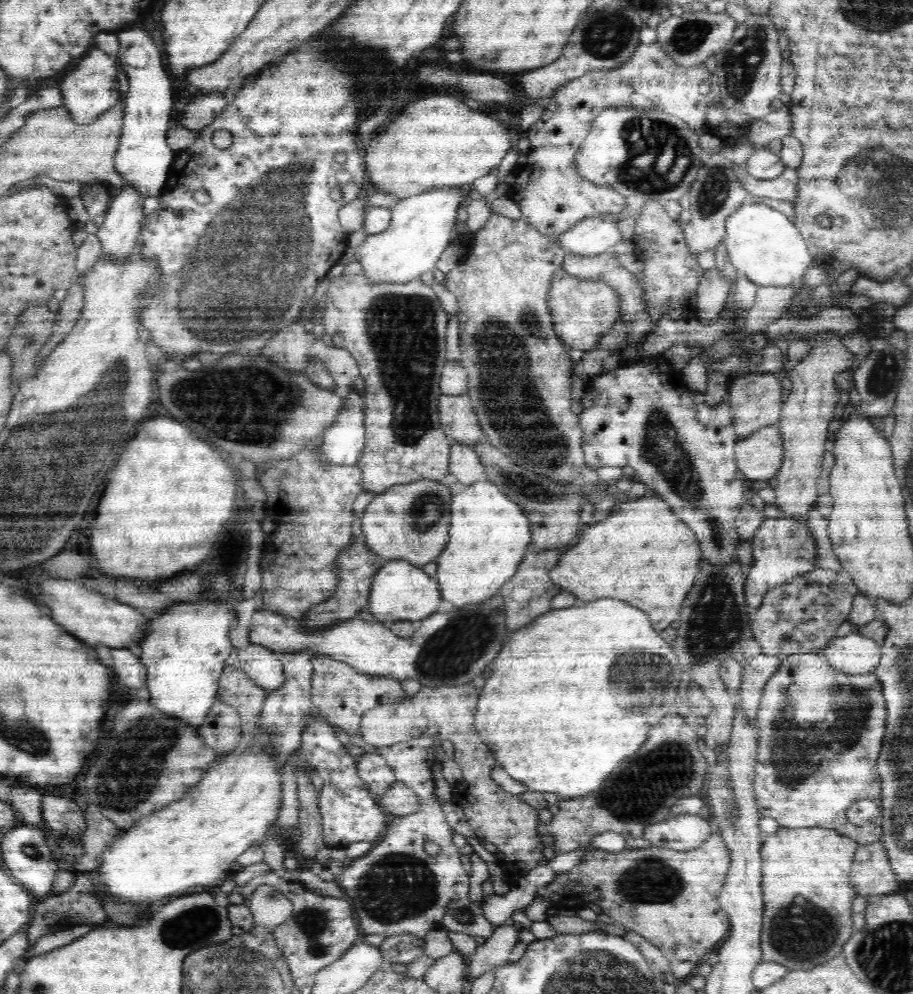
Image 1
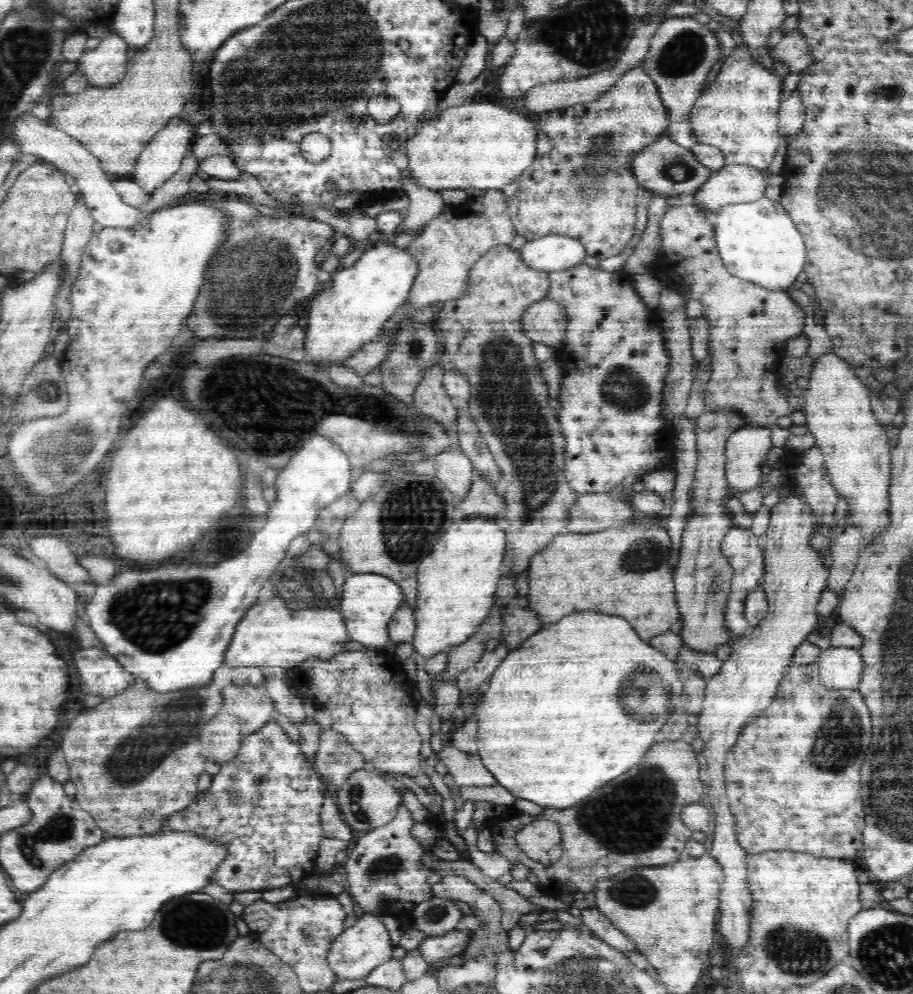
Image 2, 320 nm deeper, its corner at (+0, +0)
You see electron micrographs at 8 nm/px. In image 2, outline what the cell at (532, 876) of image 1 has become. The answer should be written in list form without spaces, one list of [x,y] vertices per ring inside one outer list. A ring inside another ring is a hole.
[[[452,930],[443,935],[427,937],[417,950],[422,953],[422,959],[435,968],[442,960],[465,952],[472,940],[471,932]]]

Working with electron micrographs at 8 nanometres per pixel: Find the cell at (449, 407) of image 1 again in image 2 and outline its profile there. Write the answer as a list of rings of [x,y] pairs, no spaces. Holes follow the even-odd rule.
[[[441,364],[431,367],[416,386],[412,407],[438,421],[447,430],[458,419],[458,408],[450,401],[442,384],[444,372]]]

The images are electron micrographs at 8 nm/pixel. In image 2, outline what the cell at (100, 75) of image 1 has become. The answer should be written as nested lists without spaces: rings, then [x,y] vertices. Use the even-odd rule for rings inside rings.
[[[113,22],[108,24],[108,35],[102,38],[102,42],[98,47],[93,50],[86,52],[77,61],[82,69],[84,76],[88,78],[91,86],[108,88],[112,87],[116,83],[119,83],[126,74],[126,62],[128,62],[130,53],[129,45],[124,41],[124,38],[120,37],[114,29],[111,28]]]

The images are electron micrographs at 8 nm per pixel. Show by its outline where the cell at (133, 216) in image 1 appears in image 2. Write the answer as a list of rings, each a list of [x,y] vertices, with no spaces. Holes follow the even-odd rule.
[[[185,114],[174,118],[168,125],[164,126],[144,148],[144,152],[140,154],[140,158],[136,160],[136,166],[132,170],[132,175],[136,183],[147,193],[154,192],[160,188],[169,178],[172,178],[178,170],[180,170],[183,158],[185,157],[186,148],[192,146],[198,138],[196,133],[197,126],[192,126],[188,120],[183,120]]]

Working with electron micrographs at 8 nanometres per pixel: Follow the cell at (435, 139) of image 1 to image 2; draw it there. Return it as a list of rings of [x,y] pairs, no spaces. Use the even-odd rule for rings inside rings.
[[[465,102],[463,105],[450,107],[446,112],[436,112],[435,115],[428,116],[423,120],[422,128],[417,129],[418,134],[412,138],[407,136],[410,140],[402,140],[407,148],[406,154],[408,154],[408,170],[406,175],[414,179],[416,183],[423,187],[430,188],[432,190],[444,190],[444,189],[455,189],[460,188],[479,188],[480,190],[494,190],[501,189],[506,184],[516,181],[516,179],[534,162],[536,155],[536,134],[538,134],[538,126],[530,115],[521,114],[521,112],[508,111],[505,108],[496,106],[496,104],[490,104],[490,102]]]

